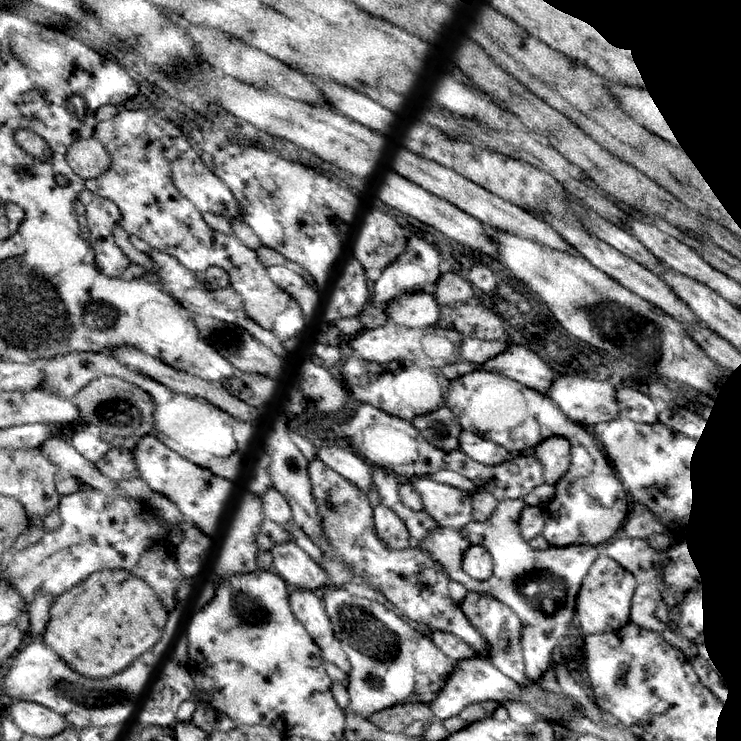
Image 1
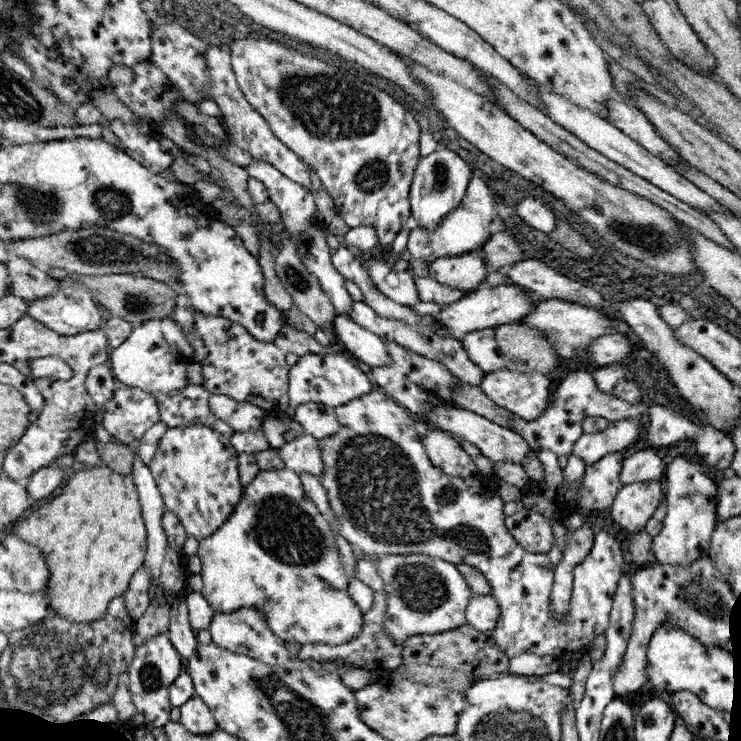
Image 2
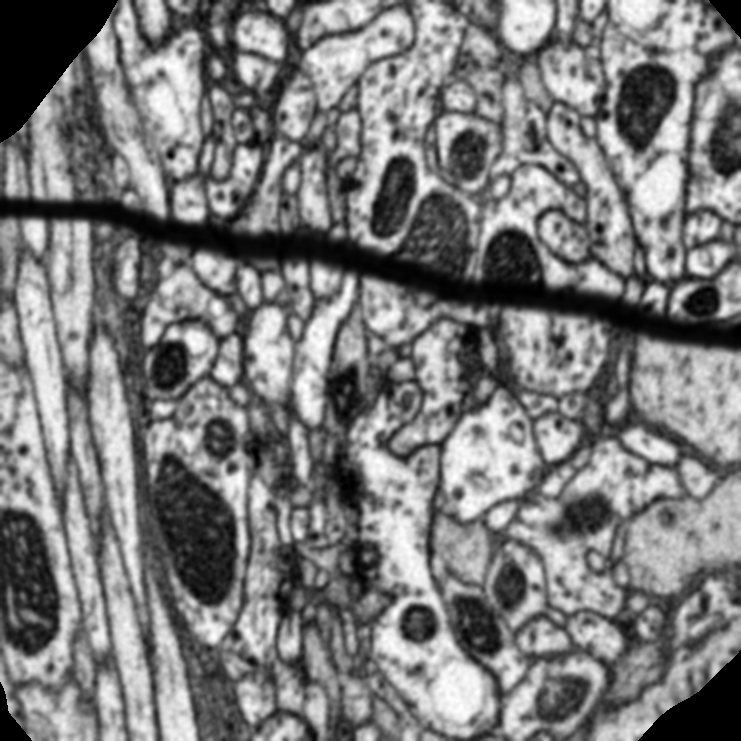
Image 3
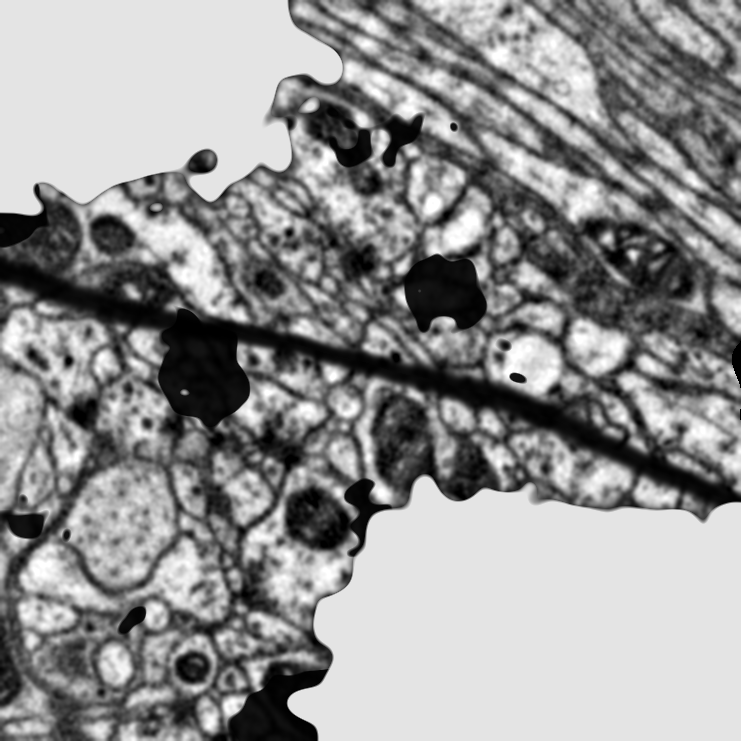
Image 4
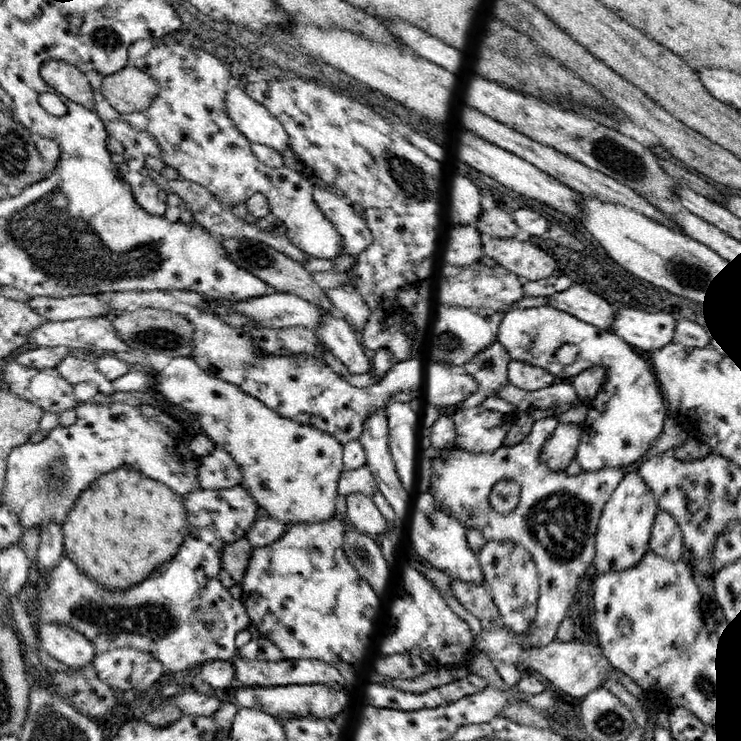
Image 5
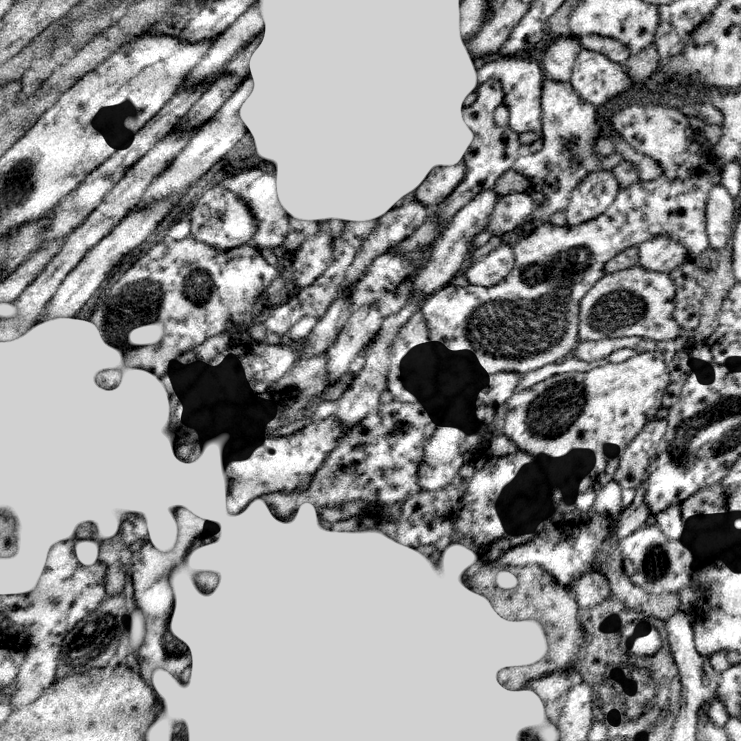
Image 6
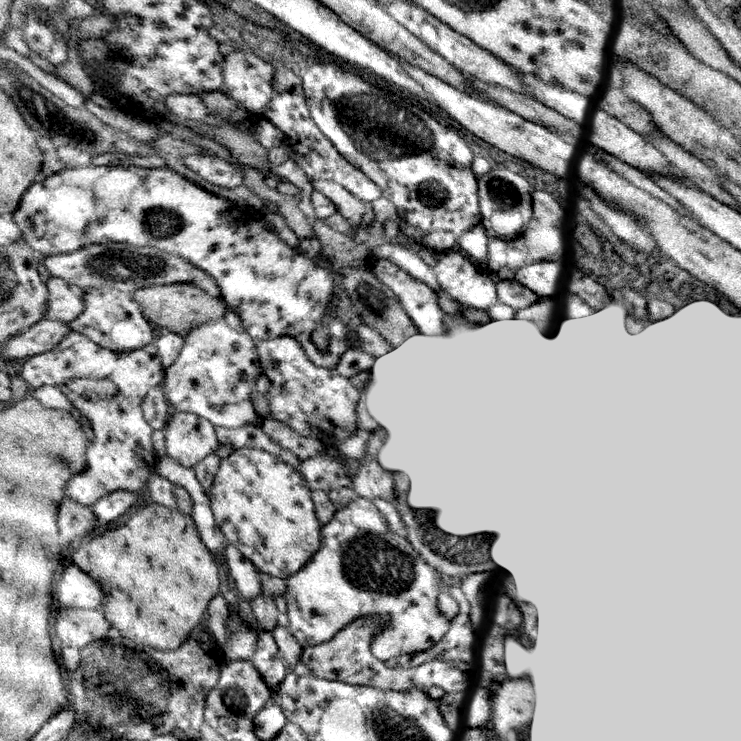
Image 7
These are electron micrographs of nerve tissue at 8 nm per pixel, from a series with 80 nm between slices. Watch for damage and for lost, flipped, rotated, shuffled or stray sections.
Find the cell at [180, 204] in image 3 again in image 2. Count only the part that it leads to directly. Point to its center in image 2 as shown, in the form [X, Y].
[610, 350]

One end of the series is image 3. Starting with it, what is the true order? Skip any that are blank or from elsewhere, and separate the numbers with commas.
3, 7, 2, 6, 4, 1, 5

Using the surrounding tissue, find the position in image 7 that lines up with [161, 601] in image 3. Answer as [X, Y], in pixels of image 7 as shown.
[355, 57]

